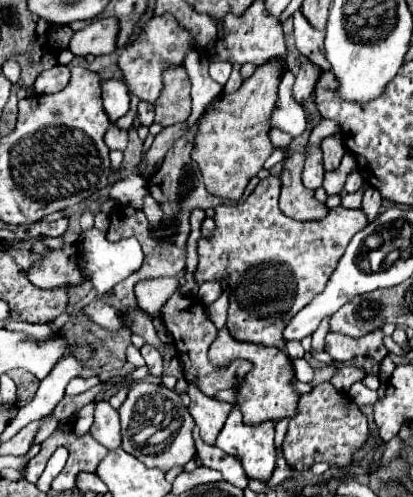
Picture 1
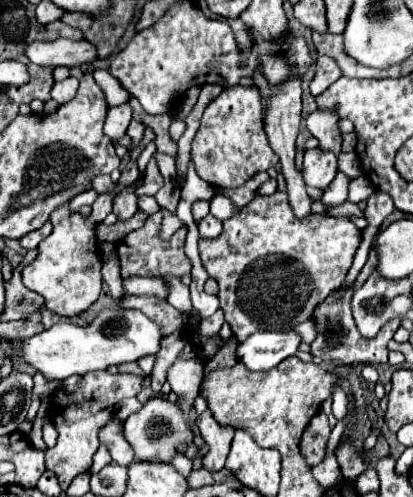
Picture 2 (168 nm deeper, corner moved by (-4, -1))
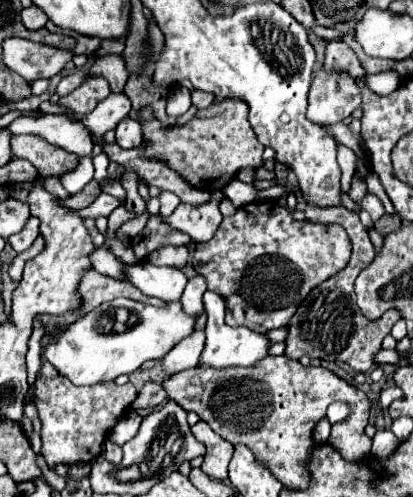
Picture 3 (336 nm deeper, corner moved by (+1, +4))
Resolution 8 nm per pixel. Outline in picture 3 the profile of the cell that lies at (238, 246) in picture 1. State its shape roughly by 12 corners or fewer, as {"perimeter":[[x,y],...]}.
{"perimeter":[[249,203],[197,243],[225,323],[285,327],[345,269],[339,225]]}

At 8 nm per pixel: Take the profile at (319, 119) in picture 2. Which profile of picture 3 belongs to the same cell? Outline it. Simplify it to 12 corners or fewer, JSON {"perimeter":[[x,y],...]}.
{"perimeter":[[321,67],[309,89],[307,117],[339,123],[361,105],[345,71]]}

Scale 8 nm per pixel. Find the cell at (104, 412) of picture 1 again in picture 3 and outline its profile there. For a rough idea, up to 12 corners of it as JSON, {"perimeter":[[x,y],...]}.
{"perimeter":[[105,441],[103,459],[119,465],[123,459],[121,447]]}

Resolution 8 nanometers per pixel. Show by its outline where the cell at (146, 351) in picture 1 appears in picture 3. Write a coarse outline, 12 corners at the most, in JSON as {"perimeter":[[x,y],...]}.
{"perimeter":[[145,383],[139,391],[135,411],[157,409],[165,403],[161,383]]}

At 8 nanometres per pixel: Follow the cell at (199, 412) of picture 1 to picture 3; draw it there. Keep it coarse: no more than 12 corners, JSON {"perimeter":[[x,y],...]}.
{"perimeter":[[203,421],[191,427],[207,447],[201,469],[211,479],[227,479],[233,445]]}

